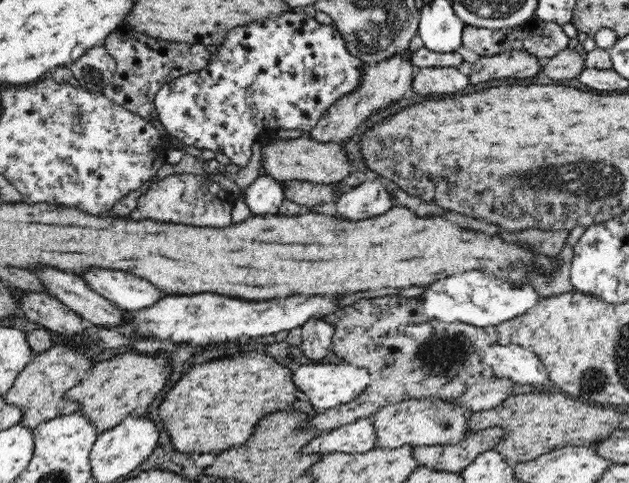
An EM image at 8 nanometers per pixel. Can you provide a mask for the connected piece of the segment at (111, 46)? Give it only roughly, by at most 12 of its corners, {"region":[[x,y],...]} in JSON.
{"region":[[130,26],[102,45],[117,64],[104,95],[150,122],[158,89],[206,68],[206,45]]}

